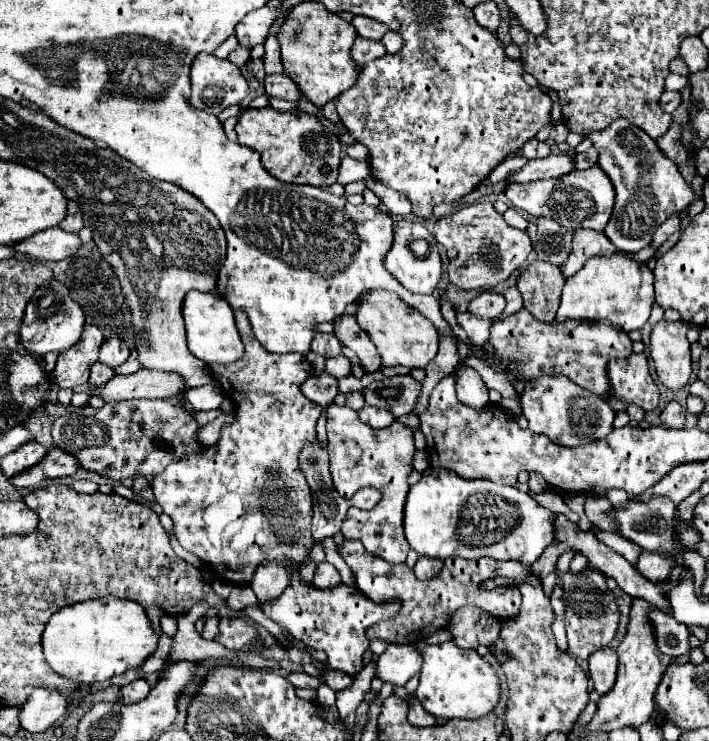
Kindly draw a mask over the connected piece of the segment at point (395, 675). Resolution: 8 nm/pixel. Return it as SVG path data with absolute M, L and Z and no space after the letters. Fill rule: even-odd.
M388 647L378 659L374 675L394 687L404 687L420 671L420 665L422 657L416 647Z

